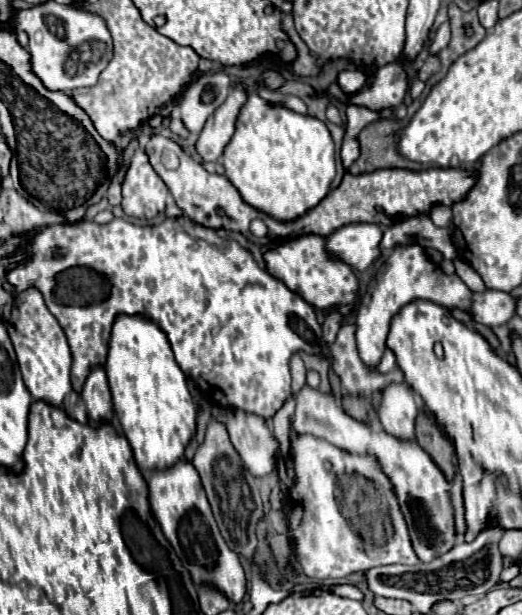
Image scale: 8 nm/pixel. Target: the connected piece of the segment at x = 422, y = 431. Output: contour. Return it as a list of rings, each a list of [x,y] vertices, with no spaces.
[[[419,413],[415,429],[417,429],[417,443],[421,445],[421,449],[425,449],[429,457],[433,457],[437,467],[445,473],[445,479],[453,479],[455,465],[451,463],[451,453],[453,453],[451,441],[443,435],[437,423],[429,419],[425,413]]]

